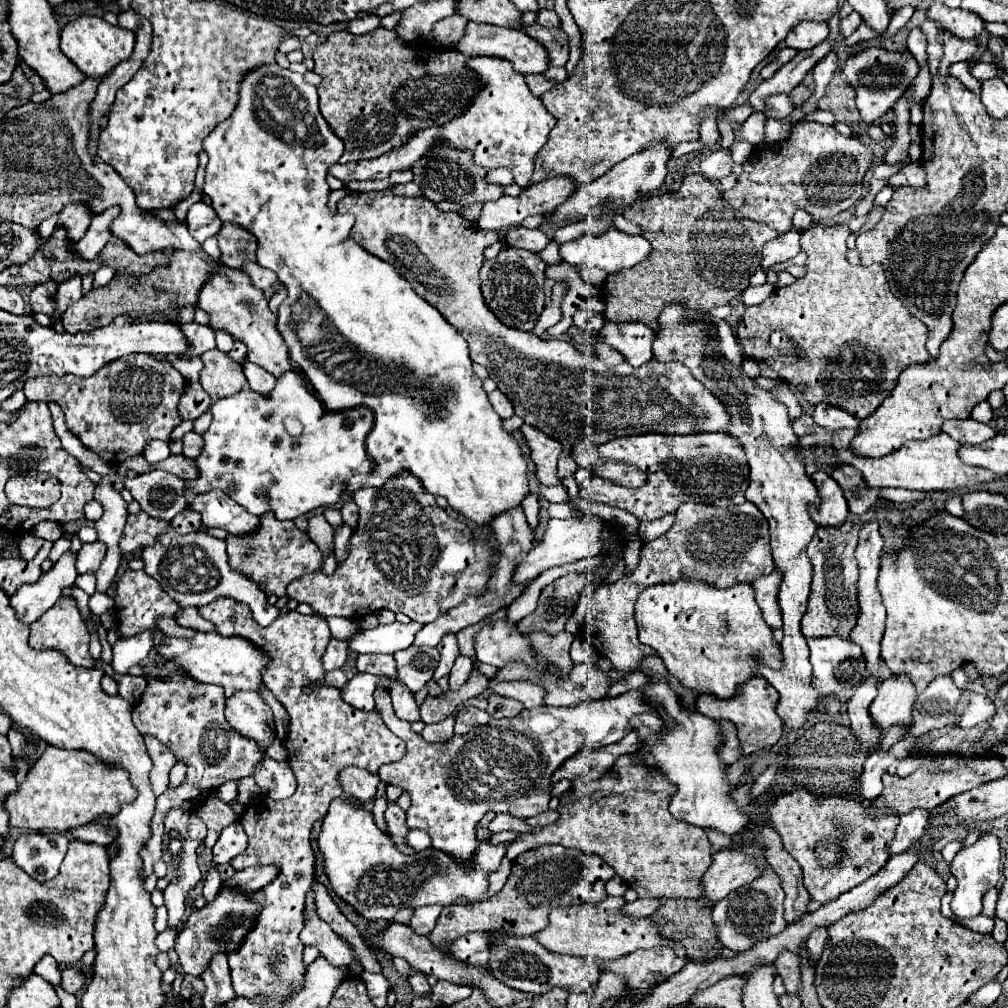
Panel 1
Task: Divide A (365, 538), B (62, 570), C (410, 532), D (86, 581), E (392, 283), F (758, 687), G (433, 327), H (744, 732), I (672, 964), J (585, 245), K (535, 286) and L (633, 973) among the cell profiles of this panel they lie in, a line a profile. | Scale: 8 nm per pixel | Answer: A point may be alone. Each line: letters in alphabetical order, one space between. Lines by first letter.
A C
B
D
E G
F H
I L
J
K

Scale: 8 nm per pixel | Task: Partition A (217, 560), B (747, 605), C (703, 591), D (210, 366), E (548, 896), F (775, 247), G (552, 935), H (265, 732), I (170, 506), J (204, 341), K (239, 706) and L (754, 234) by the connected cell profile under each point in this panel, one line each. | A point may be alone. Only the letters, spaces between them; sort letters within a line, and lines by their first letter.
A
B C
D
E
F
G
H K
I
J
L

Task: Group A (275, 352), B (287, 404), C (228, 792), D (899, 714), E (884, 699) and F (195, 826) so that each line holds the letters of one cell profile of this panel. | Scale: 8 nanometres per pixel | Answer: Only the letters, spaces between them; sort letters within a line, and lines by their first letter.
A
B
C
D E
F

